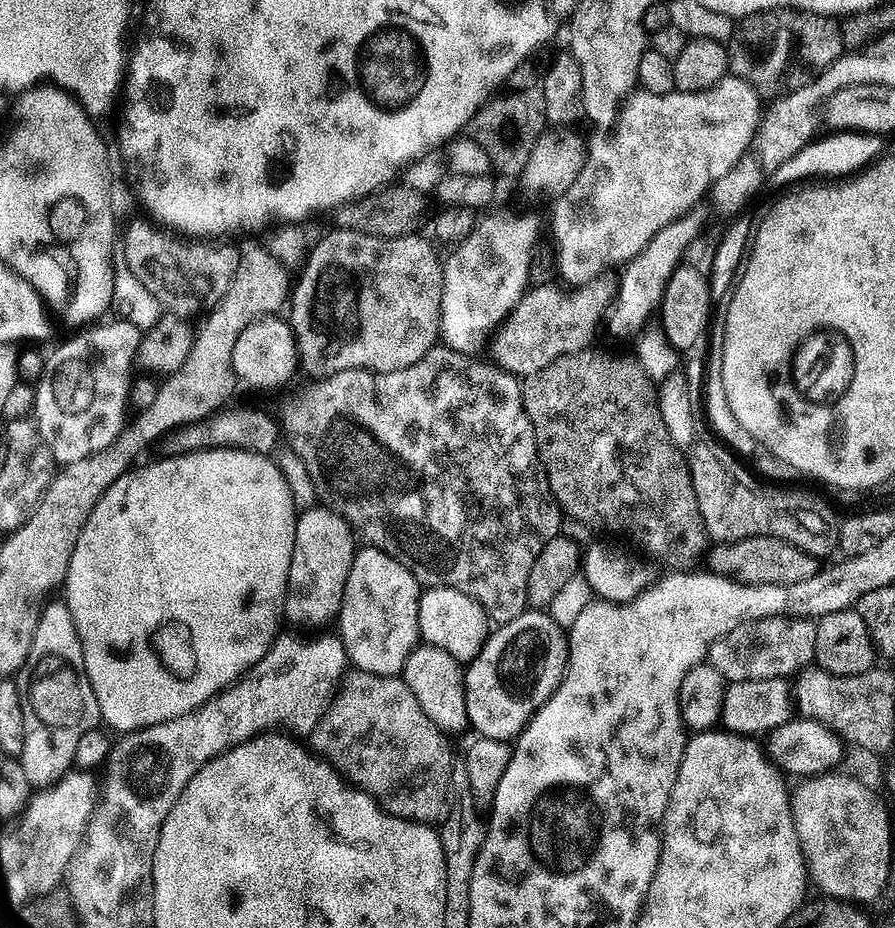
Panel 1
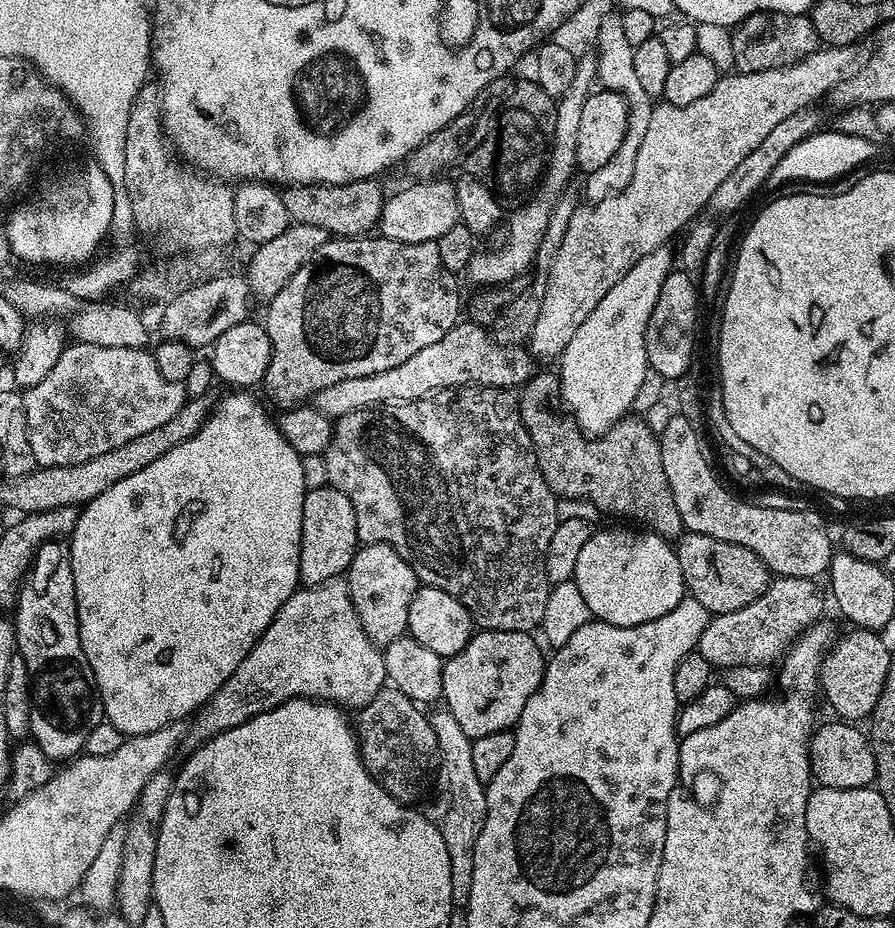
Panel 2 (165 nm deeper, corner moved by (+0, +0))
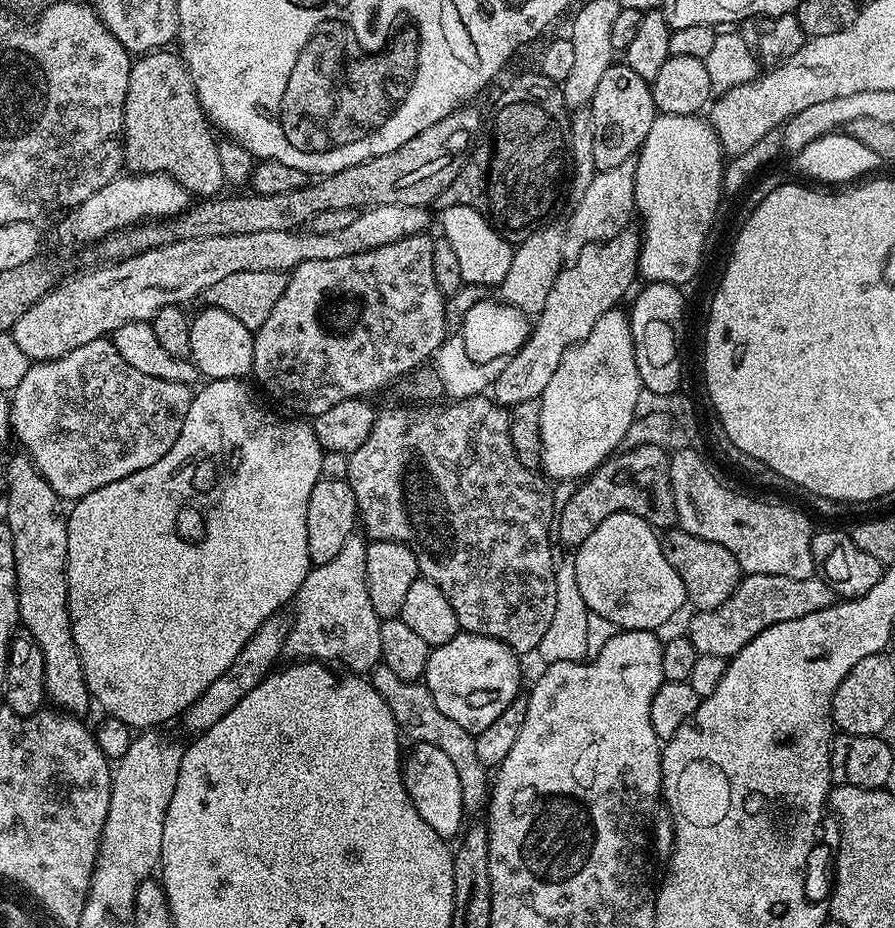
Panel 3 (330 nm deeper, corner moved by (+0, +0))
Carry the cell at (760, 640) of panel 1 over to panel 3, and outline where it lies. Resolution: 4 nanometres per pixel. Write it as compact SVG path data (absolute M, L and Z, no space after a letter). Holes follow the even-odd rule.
M778 574L745 575L722 606L695 613L696 617L688 624L686 638L699 654L731 658L746 646L746 642L762 634L762 630L778 622L790 622L790 618L814 614L814 610L826 610L833 602L832 587L816 574L810 578L786 578Z

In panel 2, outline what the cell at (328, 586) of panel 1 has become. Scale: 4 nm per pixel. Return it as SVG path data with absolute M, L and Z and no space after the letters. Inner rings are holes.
M325 486L309 488L302 506L302 542L300 543L300 578L305 585L321 584L343 577L358 547L354 506L342 490Z

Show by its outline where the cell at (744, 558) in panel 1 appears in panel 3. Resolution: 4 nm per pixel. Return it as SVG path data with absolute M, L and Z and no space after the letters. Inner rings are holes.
M679 526L667 529L660 536L660 545L662 554L666 554L666 562L670 562L670 566L674 566L674 570L678 573L678 578L682 578L682 586L686 586L688 595L687 603L693 604L693 609L705 612L722 606L722 602L726 602L726 598L730 598L730 594L734 594L734 590L740 585L742 579L740 567L734 554L726 550L726 546L718 546L718 542L706 542L706 538L694 538L694 534L682 530Z

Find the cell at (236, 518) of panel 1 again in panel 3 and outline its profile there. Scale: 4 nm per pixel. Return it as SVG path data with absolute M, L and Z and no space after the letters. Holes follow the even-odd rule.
M243 379L208 380L205 383L205 388L197 387L190 402L190 410L186 414L186 422L182 422L182 430L178 434L174 446L170 446L170 450L166 450L163 458L154 462L154 466L146 466L146 470L138 470L126 478L118 478L118 482L110 482L110 486L102 486L90 494L86 494L81 500L77 500L71 505L68 514L68 533L66 534L66 546L68 547L68 613L70 614L70 626L74 634L74 642L78 646L78 654L82 658L82 670L86 678L88 695L95 703L97 700L105 708L103 711L107 715L126 722L133 730L156 730L164 726L160 724L174 719L175 716L176 719L183 717L184 711L200 698L200 695L210 686L210 682L222 678L222 674L226 674L226 670L230 670L230 666L238 658L238 654L242 654L242 646L246 646L246 642L250 642L250 638L259 630L262 622L266 622L266 618L277 615L283 609L280 608L283 604L291 605L295 601L296 591L302 586L310 567L308 543L306 542L306 506L310 502L310 490L314 490L314 486L322 479L320 471L322 470L322 458L325 451L321 448L312 425L307 419L288 418L292 420L283 420L278 413L271 412L244 383Z

